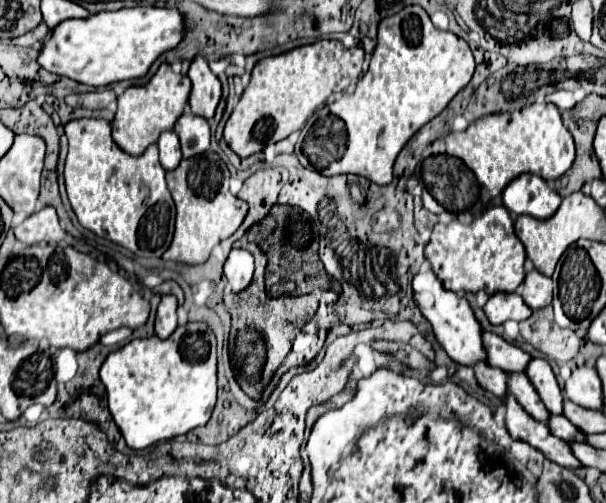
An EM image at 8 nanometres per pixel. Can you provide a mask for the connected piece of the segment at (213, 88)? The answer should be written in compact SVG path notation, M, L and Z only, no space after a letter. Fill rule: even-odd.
M201 55L195 57L187 75L193 83L193 89L189 95L191 111L199 113L199 117L211 119L221 99L221 81L217 79L217 75L211 73L207 61Z

